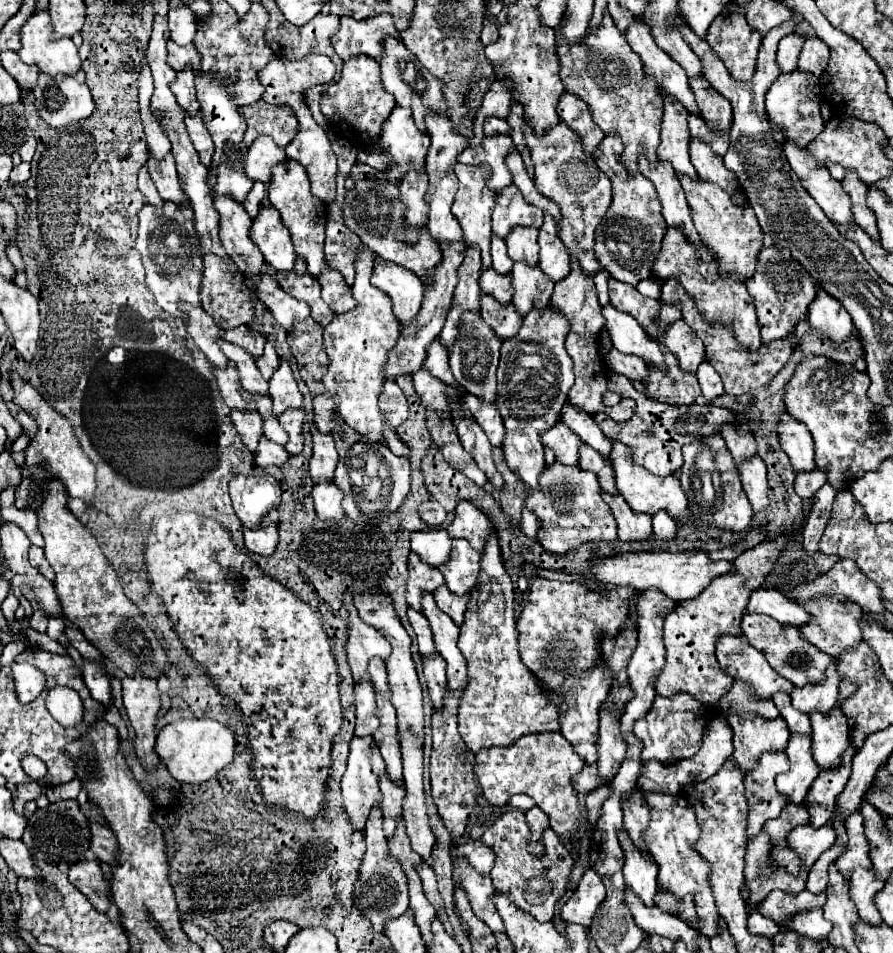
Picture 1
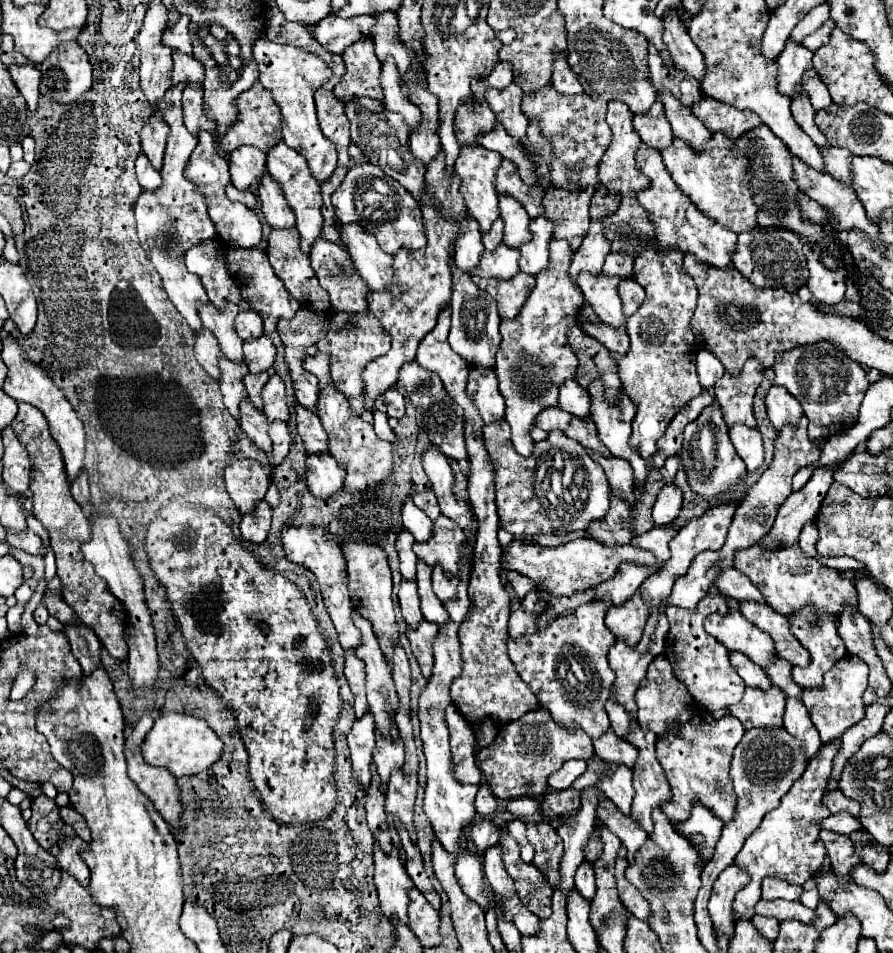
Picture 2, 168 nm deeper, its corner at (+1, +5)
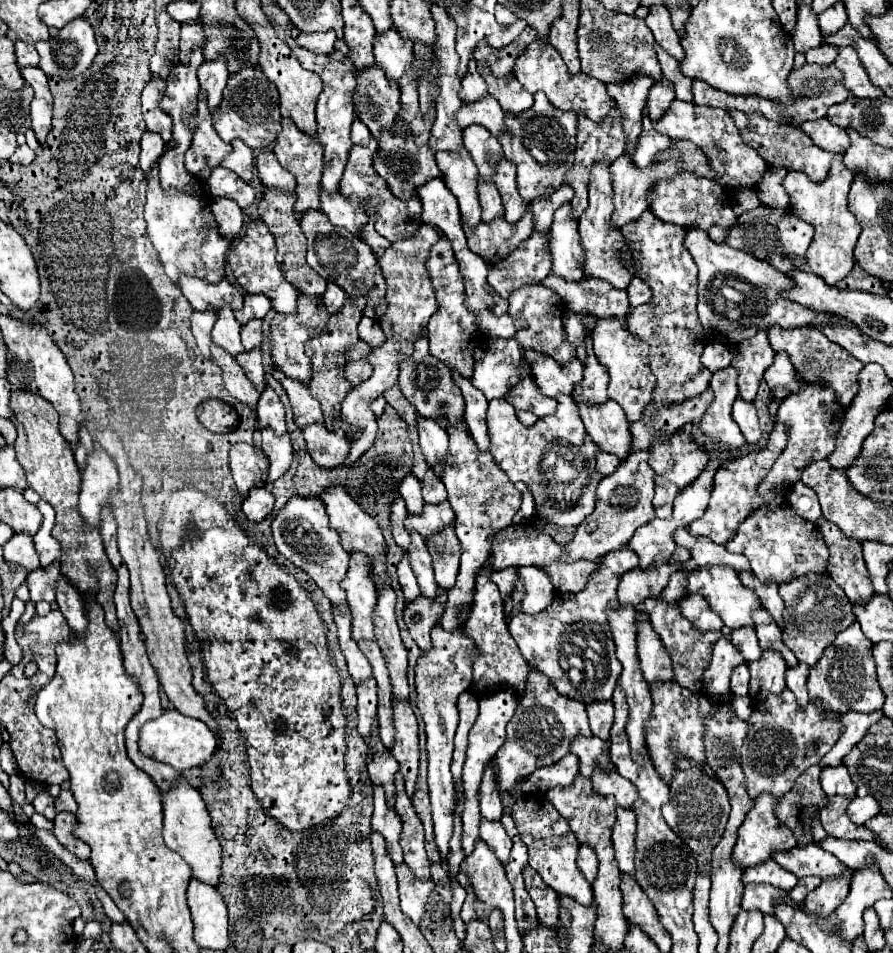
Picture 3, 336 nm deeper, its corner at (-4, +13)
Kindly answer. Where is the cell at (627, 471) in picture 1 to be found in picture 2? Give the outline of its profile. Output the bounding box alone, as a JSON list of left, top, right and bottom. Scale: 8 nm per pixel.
[588,378,648,486]

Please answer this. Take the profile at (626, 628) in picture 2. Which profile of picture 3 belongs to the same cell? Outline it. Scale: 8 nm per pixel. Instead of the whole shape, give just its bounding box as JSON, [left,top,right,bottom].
[619,564,683,606]

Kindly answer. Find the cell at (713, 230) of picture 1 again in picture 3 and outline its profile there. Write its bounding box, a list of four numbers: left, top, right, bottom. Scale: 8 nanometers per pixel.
[653,100,767,186]

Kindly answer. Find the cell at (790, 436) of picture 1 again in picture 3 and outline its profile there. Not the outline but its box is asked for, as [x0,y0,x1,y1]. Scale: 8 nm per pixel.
[763,352,801,394]

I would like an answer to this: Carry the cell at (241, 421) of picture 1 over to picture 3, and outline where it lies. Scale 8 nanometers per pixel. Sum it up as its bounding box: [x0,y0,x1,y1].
[211,306,243,356]

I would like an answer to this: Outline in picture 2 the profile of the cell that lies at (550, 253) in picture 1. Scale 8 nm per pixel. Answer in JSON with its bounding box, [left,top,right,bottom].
[544,190,594,242]

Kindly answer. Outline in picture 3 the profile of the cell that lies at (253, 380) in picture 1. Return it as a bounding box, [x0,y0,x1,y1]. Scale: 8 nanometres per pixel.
[179,274,243,310]

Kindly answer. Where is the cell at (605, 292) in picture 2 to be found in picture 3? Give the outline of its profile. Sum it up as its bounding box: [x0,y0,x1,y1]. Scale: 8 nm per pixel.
[579,162,633,288]

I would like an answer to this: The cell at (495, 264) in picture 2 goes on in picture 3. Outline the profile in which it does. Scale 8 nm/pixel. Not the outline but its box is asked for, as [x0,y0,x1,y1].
[463,204,533,266]

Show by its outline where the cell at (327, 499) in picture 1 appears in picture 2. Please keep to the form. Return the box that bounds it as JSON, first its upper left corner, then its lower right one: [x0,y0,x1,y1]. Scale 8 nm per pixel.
[306,454,346,500]

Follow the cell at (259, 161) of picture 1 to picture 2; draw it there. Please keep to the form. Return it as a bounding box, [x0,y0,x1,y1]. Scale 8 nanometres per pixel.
[230,146,266,190]

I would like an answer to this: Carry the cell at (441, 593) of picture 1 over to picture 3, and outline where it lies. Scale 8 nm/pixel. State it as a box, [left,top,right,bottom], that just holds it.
[425,522,461,588]

